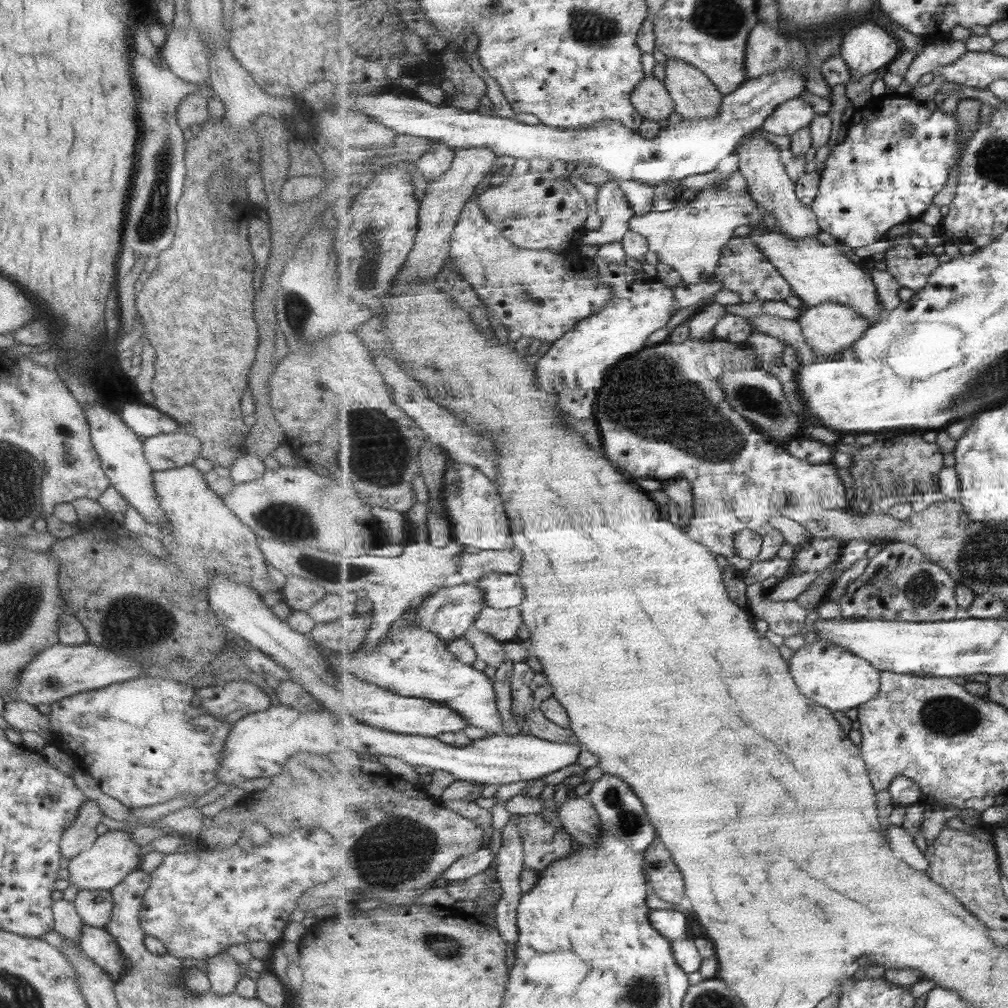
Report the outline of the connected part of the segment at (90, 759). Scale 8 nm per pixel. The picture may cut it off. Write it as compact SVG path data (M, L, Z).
M148 674L119 684L79 692L51 703L47 714L56 748L80 765L103 792L127 808L163 804L167 800L189 796L191 800L203 796L217 782L215 768L219 766L224 743L232 724L208 716L190 702L195 689L191 685L171 682Z

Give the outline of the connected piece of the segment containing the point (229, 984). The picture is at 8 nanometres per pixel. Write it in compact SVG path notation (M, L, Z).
M227 950L210 957L205 962L205 975L210 982L210 991L219 996L233 993L237 981L243 976L244 966L233 960Z

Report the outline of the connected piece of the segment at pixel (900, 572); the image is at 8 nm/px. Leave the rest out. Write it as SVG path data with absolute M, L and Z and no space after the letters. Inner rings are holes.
M909 541L891 543L871 558L866 571L849 584L840 603L840 617L855 620L888 620L934 623L955 620L962 615L956 600L957 581L946 568L927 559Z

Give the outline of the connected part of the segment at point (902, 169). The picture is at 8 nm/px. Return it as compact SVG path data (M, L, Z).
M898 93L893 96L873 97L864 106L854 110L849 123L846 125L847 134L844 141L833 147L828 155L825 167L820 174L822 181L818 196L810 207L818 216L818 224L822 232L831 234L831 236L836 237L843 245L850 248L865 248L865 246L875 244L876 241L886 240L886 236L891 228L895 228L895 226L899 226L900 224L911 224L914 221L918 221L922 213L927 212L927 208L933 205L935 196L945 188L953 164L955 164L955 161L957 161L957 164L960 164L961 158L965 155L965 149L967 149L966 142L957 143L958 128L954 114L949 115L942 112L940 105L934 105L932 108L926 103L911 98L911 96Z

